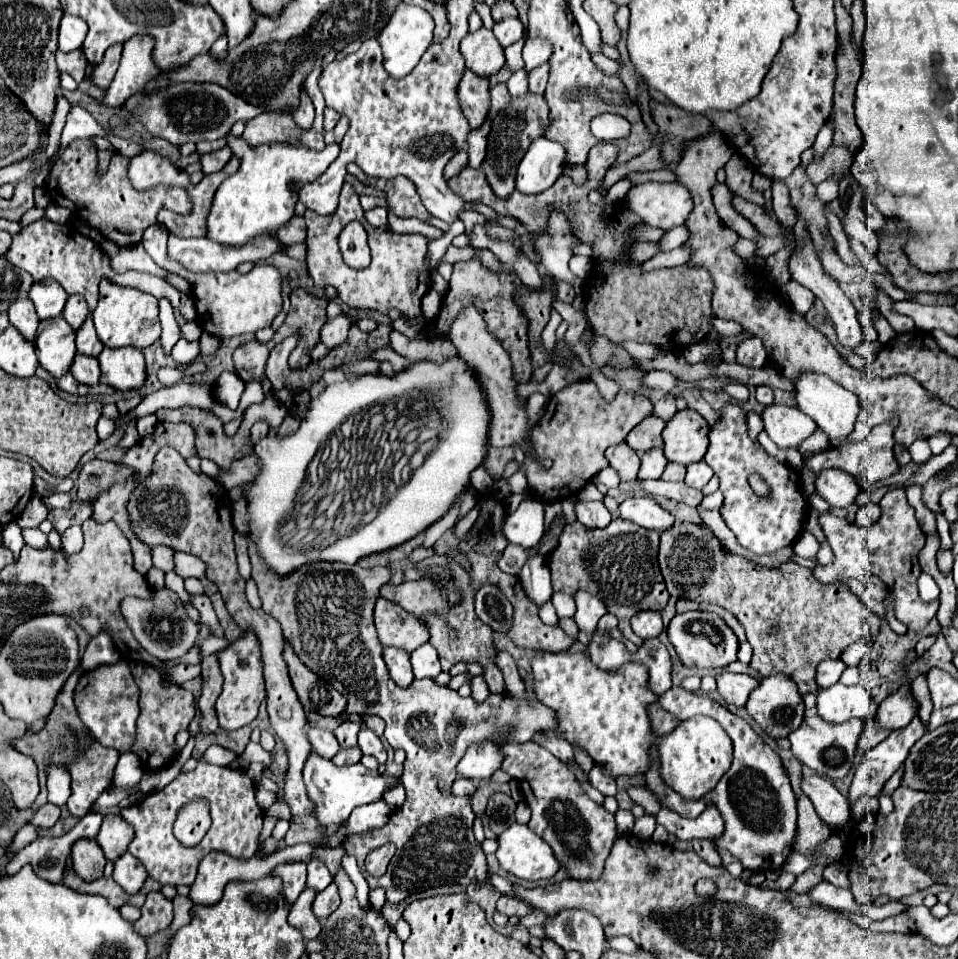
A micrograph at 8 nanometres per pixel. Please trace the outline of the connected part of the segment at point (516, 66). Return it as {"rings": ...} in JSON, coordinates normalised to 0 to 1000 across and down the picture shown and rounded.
{"rings":[[[545,40],[545,42],[541,42],[539,46],[534,46],[534,48],[528,50],[528,67],[530,67],[530,71],[532,71],[534,75],[547,71],[547,63],[545,63],[547,44],[549,44],[549,40]]]}

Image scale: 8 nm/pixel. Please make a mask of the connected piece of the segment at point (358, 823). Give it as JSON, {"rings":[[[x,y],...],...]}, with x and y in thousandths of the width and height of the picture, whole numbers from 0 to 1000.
{"rings":[[[401,834],[382,838],[382,840],[374,840],[374,845],[367,845],[363,853],[363,861],[355,861],[351,870],[342,872],[342,882],[355,882],[365,870],[378,870],[378,868],[384,868],[388,863],[403,859],[407,849],[409,845],[403,840]]]}

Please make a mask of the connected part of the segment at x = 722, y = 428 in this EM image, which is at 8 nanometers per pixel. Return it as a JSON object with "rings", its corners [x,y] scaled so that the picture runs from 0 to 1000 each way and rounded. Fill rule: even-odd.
{"rings":[[[758,421],[749,442],[741,448],[741,465],[735,482],[752,498],[752,511],[756,526],[752,530],[754,542],[766,555],[768,563],[787,578],[810,576],[818,569],[827,569],[837,559],[837,546],[841,542],[841,528],[835,513],[833,492],[810,482],[800,469],[781,457],[779,434],[770,421]],[[791,492],[804,507],[804,519],[791,519],[781,507],[781,496]]]}

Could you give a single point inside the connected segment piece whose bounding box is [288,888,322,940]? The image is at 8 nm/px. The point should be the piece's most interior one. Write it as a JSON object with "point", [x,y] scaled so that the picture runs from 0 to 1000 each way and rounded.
{"point":[314,955]}

